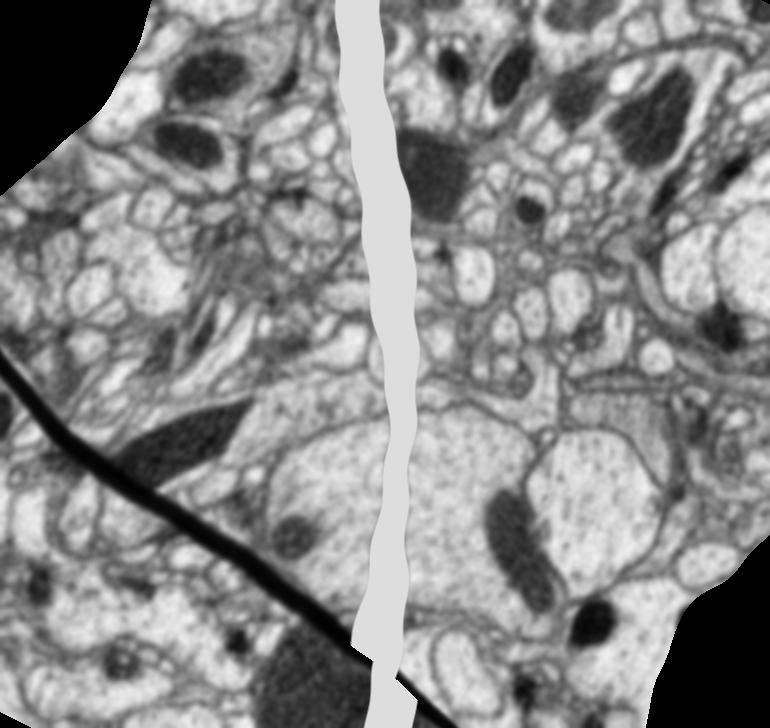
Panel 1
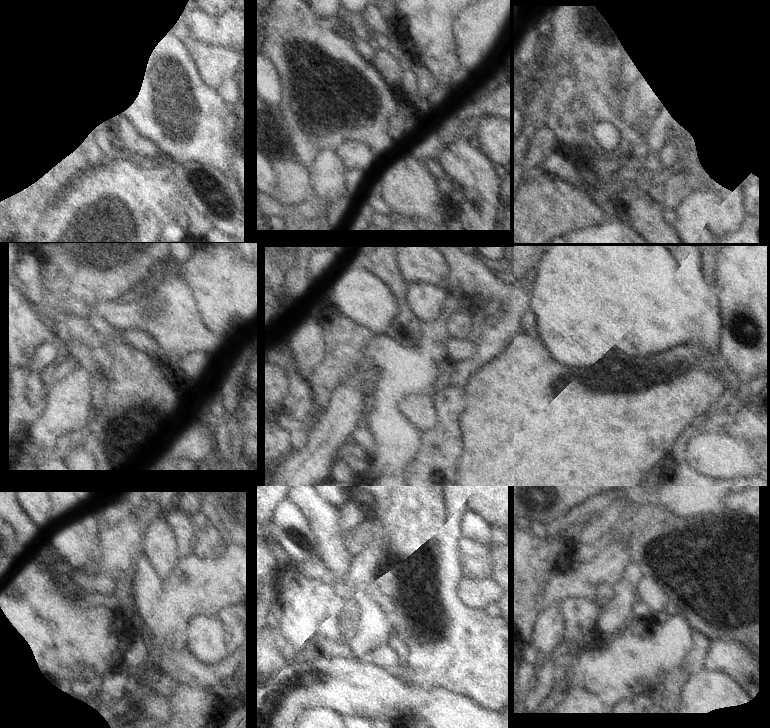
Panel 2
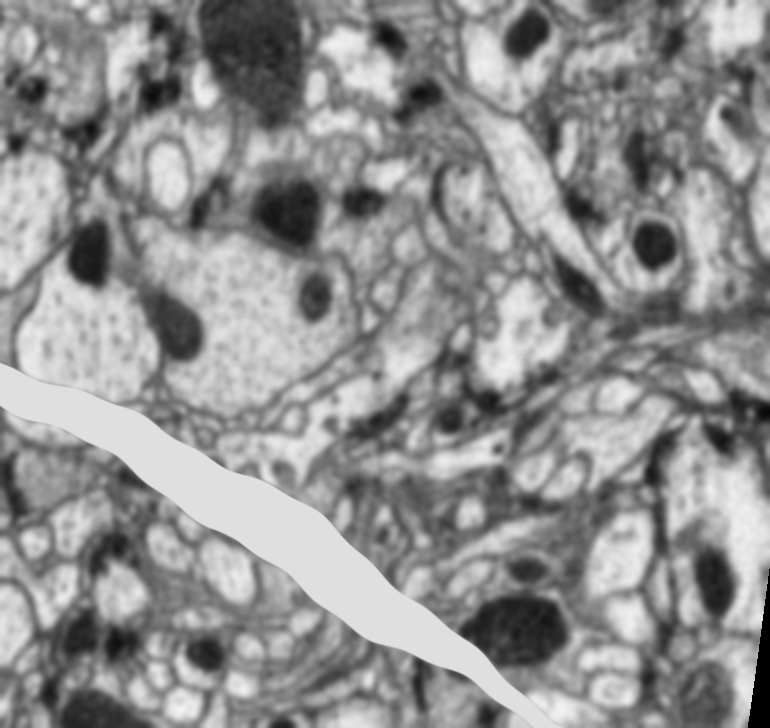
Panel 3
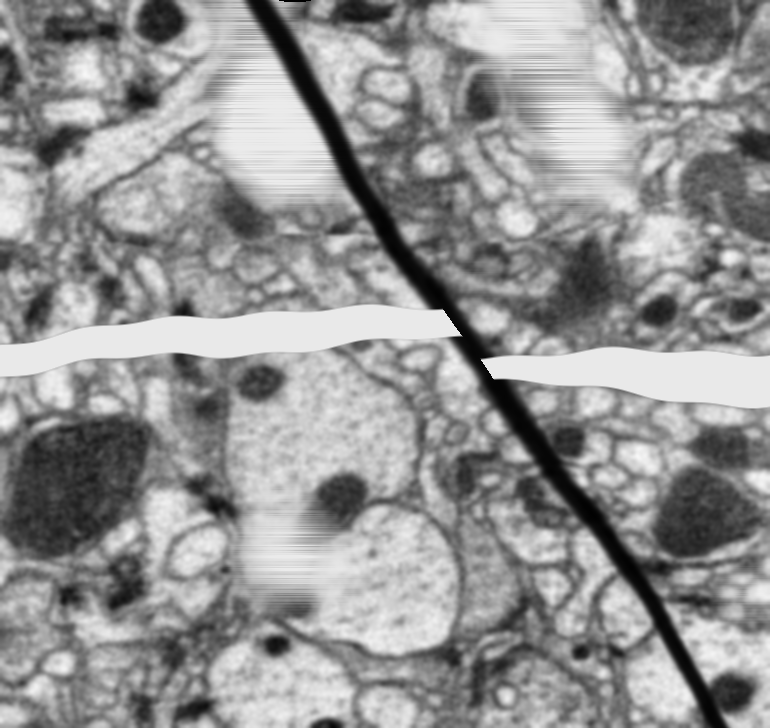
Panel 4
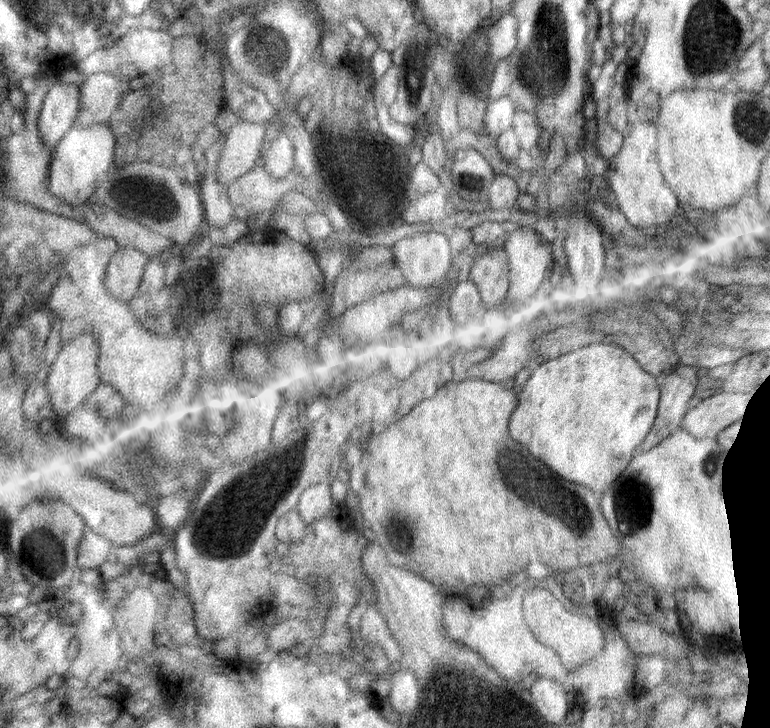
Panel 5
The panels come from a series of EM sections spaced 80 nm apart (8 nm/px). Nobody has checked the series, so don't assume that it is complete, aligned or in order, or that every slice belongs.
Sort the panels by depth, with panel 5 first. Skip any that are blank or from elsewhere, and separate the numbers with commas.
5, 1, 2, 4, 3

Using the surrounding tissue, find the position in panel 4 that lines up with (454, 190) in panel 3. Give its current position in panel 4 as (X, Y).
(129, 224)

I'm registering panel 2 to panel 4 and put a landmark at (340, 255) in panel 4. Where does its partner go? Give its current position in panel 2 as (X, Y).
(392, 525)

